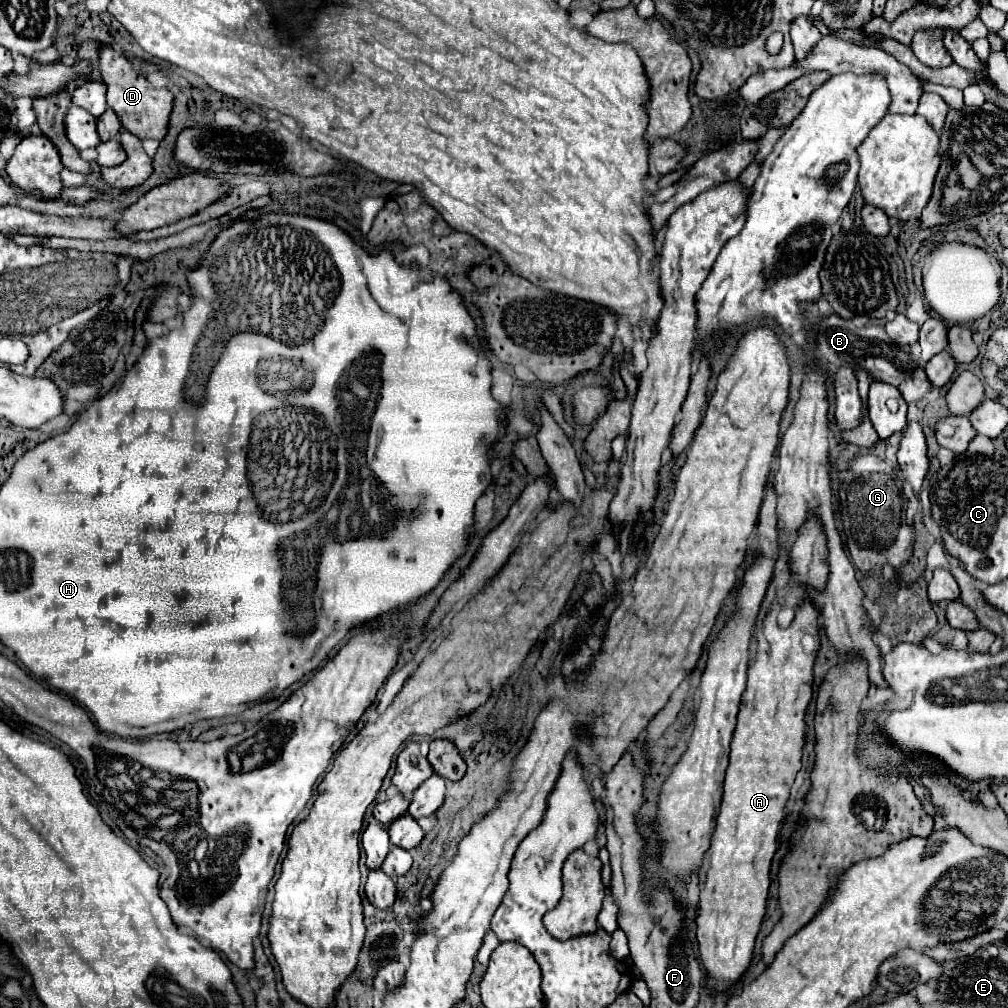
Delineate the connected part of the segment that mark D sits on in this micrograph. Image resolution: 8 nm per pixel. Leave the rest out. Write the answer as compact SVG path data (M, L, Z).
M107 45L99 49L99 69L101 69L101 79L107 85L107 105L119 115L123 129L127 129L131 135L139 139L161 141L167 133L167 123L173 107L171 91L153 87L143 75L139 75L133 69L126 57L116 54L115 49L109 49Z

